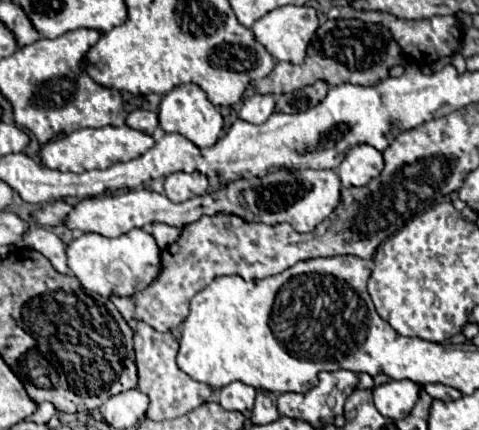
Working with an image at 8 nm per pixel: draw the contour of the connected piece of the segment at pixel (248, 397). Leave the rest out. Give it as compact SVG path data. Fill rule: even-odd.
M232 382L220 390L220 404L226 410L238 410L238 412L250 412L254 408L256 390L242 382Z

